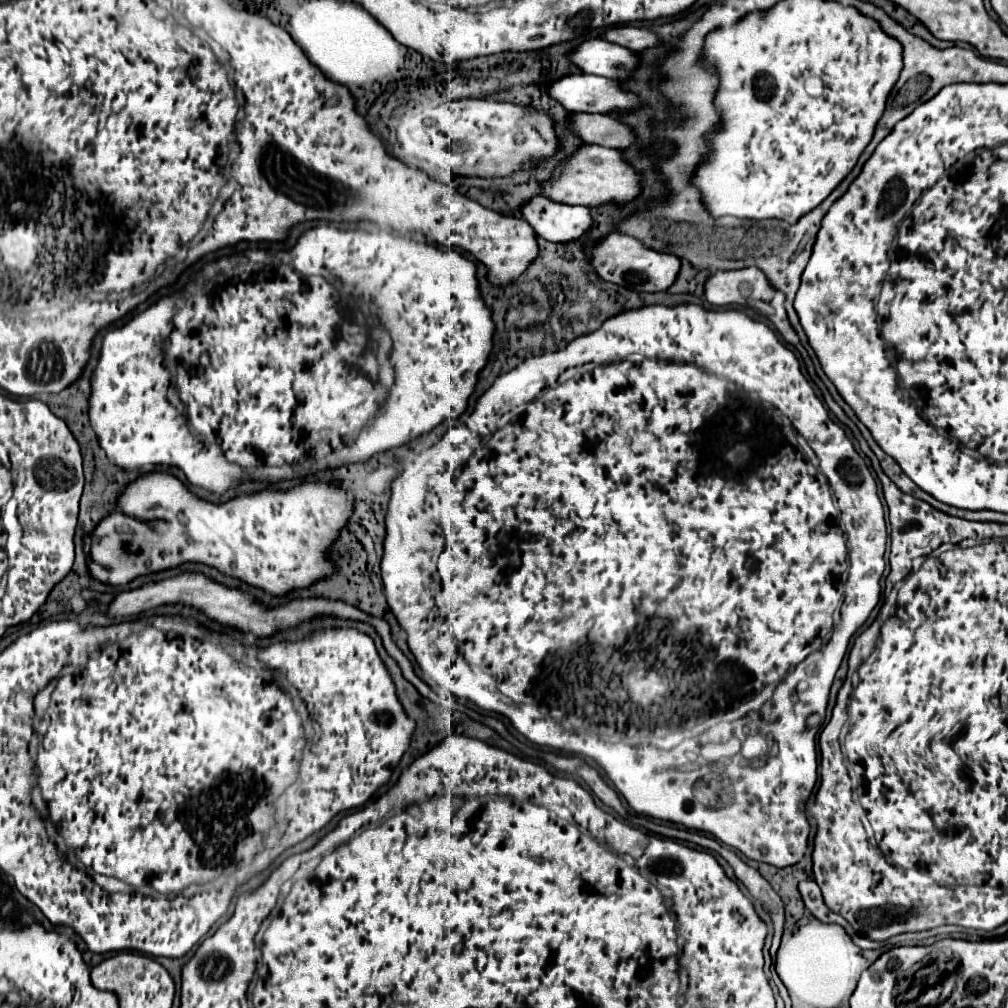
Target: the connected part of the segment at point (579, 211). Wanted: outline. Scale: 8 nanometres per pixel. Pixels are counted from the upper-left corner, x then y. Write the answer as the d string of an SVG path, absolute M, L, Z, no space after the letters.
M532 196L520 206L520 212L534 232L550 242L582 240L584 232L592 224L590 210L586 206L554 202L546 196Z

